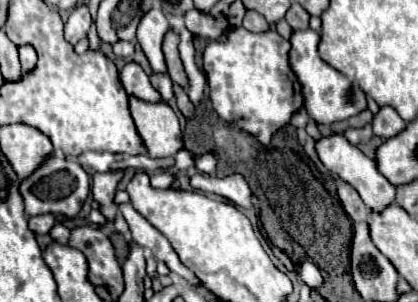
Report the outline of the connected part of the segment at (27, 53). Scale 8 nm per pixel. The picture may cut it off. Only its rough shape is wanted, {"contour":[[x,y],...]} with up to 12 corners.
{"contour":[[29,44],[17,46],[25,74],[37,64],[37,52]]}

